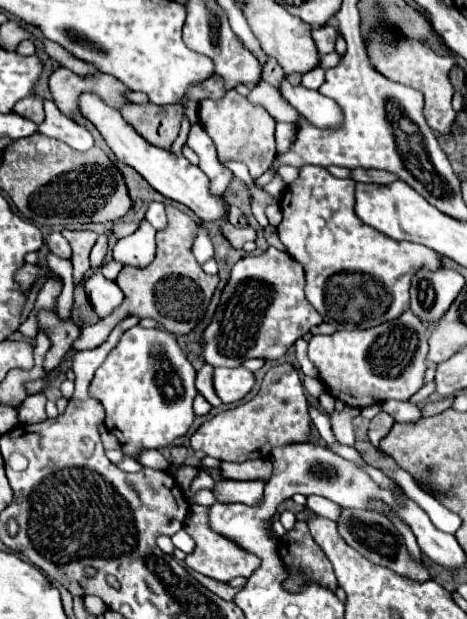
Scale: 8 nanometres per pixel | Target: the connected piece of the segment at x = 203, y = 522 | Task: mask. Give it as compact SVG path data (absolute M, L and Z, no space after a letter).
M191 505L189 507L189 513L187 513L187 519L185 519L185 531L195 539L197 543L197 549L195 553L187 555L185 557L185 563L189 569L205 575L205 577L211 577L215 581L221 581L225 583L225 579L235 579L235 577L251 577L253 571L261 565L261 561L255 557L255 555L249 555L245 553L243 549L239 549L235 543L231 543L229 539L213 533L207 525L207 507L201 507L201 505Z

